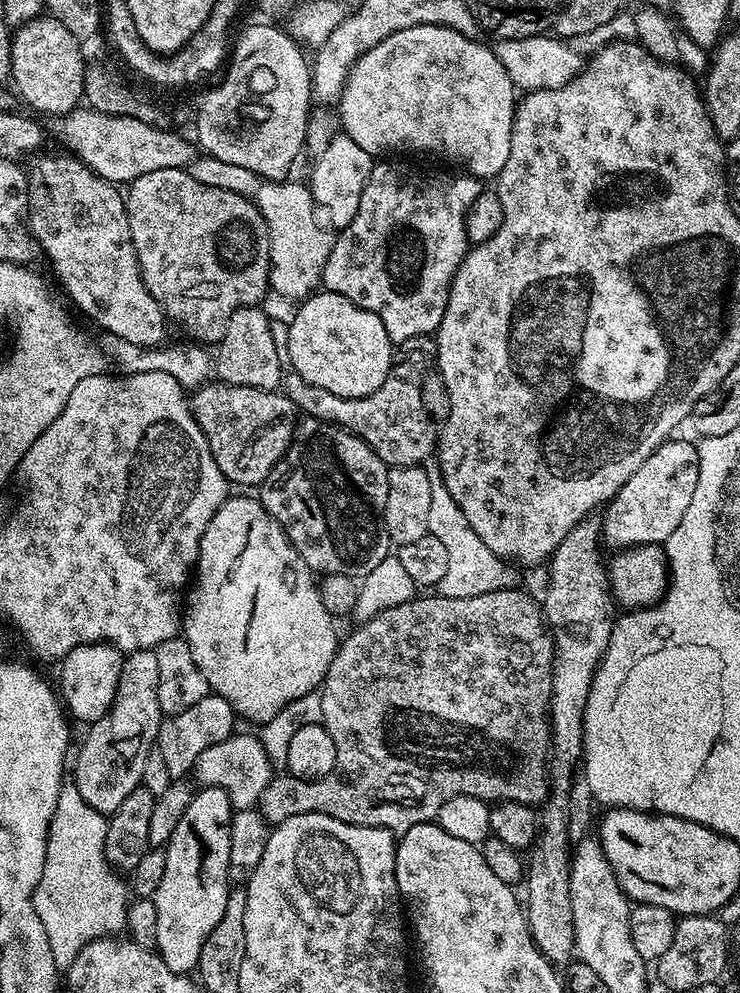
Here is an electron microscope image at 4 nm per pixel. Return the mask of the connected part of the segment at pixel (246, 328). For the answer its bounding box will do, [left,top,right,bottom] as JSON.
[214,306,282,392]

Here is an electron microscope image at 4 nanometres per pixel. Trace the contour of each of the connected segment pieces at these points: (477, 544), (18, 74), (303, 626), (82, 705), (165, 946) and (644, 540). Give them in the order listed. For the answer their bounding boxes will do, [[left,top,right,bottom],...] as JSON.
[[422,458,517,598],[10,14,84,117],[186,495,338,726],[58,644,124,726],[150,787,233,975],[602,438,700,549]]

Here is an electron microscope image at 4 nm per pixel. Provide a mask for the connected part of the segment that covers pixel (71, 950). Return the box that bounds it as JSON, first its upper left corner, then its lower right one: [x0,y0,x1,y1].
[32,784,128,970]

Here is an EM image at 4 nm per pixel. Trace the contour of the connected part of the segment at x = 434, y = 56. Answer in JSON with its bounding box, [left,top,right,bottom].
[338,25,518,181]

